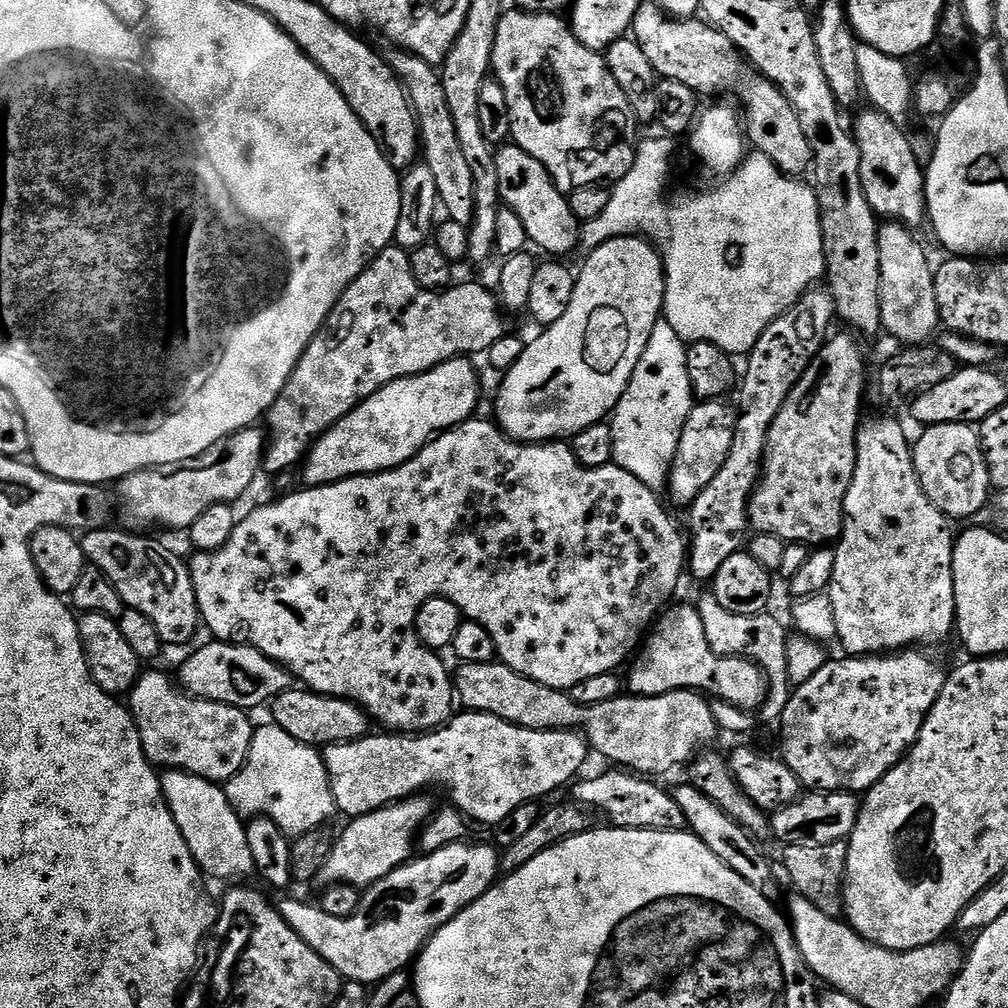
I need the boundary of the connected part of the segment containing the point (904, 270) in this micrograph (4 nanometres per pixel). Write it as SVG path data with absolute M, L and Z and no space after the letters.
M884 222L880 224L878 238L882 328L904 346L920 346L931 341L928 339L935 337L936 328L941 327L934 264L928 261L927 250L912 232L915 231L909 225Z

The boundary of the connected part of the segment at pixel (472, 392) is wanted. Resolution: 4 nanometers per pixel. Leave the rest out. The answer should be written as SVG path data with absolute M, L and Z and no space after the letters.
M455 356L417 376L398 378L370 399L361 400L354 411L323 432L309 448L302 464L303 483L317 488L349 476L387 472L414 459L440 433L473 419L480 404L480 376L472 363L471 359Z

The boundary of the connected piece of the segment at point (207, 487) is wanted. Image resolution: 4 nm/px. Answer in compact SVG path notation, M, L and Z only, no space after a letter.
M253 426L243 428L241 432L230 434L210 450L198 454L194 458L186 458L182 462L163 464L161 468L143 468L131 472L119 481L120 500L118 496L118 516L124 519L123 527L128 530L148 530L144 528L180 528L187 530L191 524L198 522L198 517L210 506L215 504L232 504L239 496L248 492L248 487L256 480L256 475L261 475L264 463L264 450L266 447L266 432L263 427Z

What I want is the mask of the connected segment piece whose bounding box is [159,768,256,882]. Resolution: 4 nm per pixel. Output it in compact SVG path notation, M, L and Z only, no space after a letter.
M177 768L161 771L159 777L170 814L174 822L178 822L178 830L182 838L186 838L186 846L190 846L190 854L201 873L208 878L217 876L220 880L232 880L228 882L239 881L236 880L239 876L251 877L256 867L246 842L246 824L234 806L230 806L223 787Z

